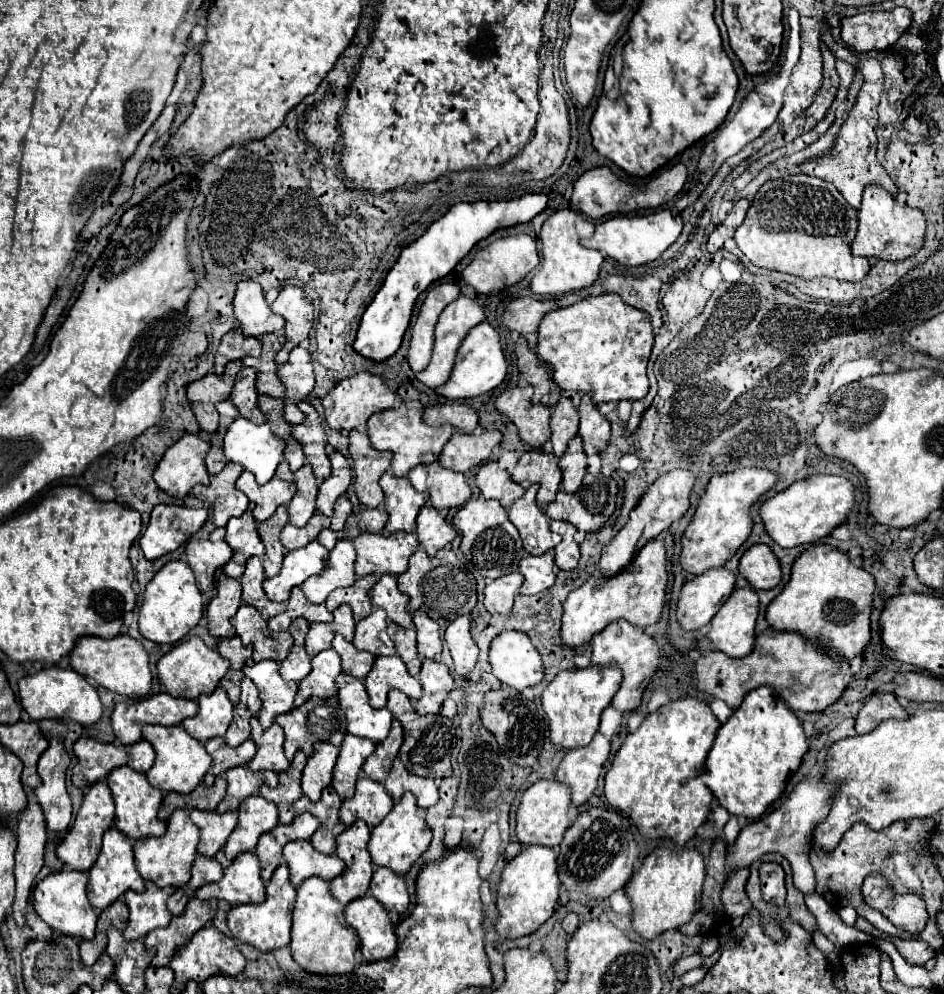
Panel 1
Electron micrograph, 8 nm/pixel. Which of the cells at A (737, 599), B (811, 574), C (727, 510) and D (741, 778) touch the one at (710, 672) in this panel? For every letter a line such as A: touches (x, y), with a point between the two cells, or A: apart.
A: touches (733, 656)
B: touches (812, 640)
C: apart
D: touches (774, 694)

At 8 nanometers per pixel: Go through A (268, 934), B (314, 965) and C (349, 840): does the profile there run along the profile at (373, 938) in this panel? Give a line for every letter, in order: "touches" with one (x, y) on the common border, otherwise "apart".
A: apart
B: touches (354, 932)
C: touches (356, 898)

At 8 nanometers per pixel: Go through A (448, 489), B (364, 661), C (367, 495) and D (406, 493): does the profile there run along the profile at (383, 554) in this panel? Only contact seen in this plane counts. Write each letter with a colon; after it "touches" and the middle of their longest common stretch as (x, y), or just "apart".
A: apart
B: apart
C: apart
D: touches (397, 531)

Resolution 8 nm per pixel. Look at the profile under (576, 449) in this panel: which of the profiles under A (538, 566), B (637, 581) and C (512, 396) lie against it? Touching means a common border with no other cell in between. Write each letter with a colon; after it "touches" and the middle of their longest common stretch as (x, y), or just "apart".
A: apart
B: apart
C: apart

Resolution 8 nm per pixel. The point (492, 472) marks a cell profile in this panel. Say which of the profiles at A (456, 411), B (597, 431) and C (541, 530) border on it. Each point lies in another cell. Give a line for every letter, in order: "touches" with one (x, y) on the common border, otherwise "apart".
A: apart
B: apart
C: touches (517, 498)

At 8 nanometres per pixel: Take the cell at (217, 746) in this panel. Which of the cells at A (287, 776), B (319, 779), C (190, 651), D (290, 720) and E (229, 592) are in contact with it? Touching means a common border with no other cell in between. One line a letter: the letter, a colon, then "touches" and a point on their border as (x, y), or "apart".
A: apart
B: apart
C: apart
D: apart
E: apart

